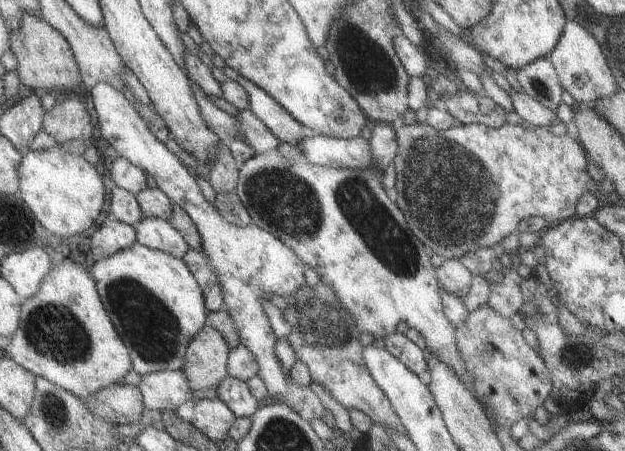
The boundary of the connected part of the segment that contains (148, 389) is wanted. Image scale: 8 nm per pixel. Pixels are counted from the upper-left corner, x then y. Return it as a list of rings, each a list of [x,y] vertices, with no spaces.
[[[182,370],[158,371],[142,377],[138,387],[145,408],[150,410],[175,411],[192,400],[192,388]]]

